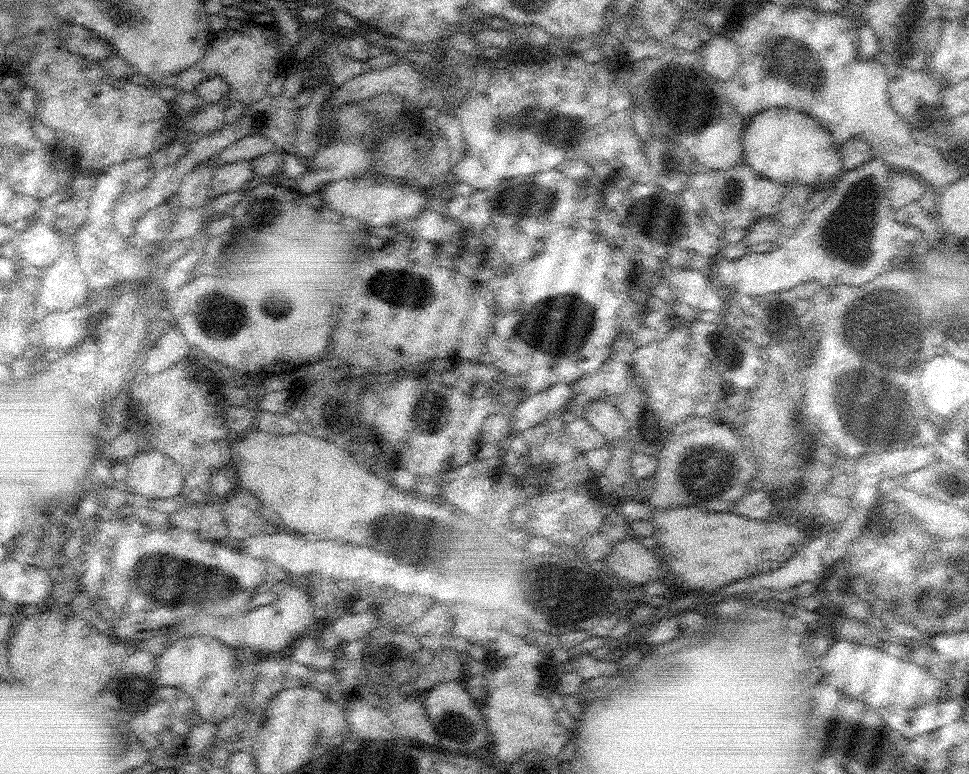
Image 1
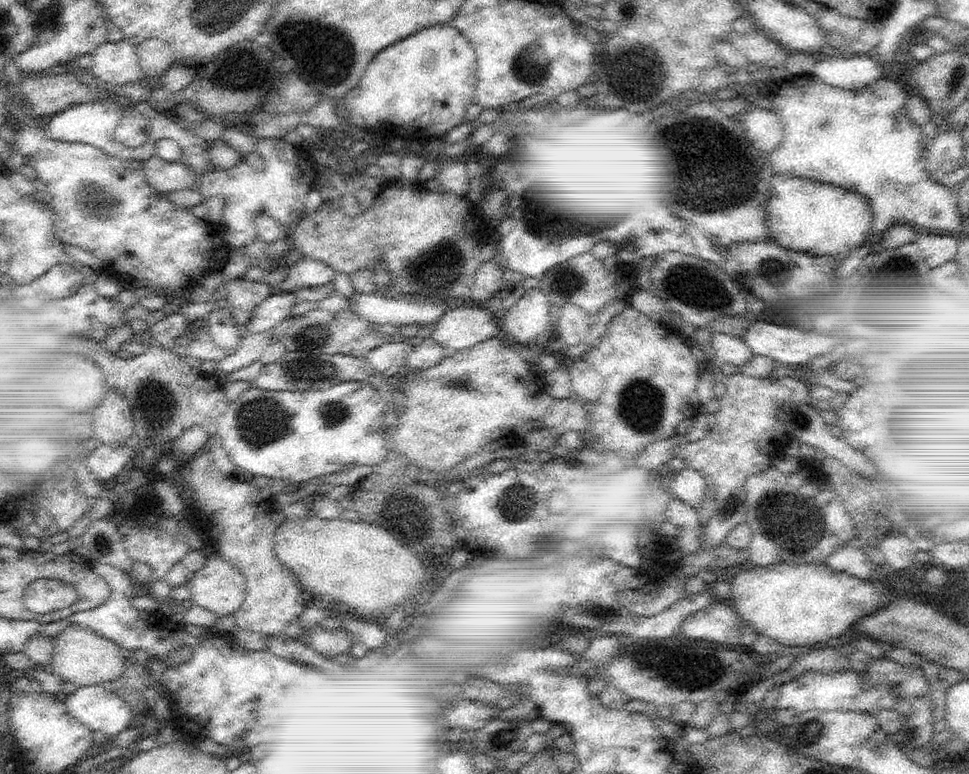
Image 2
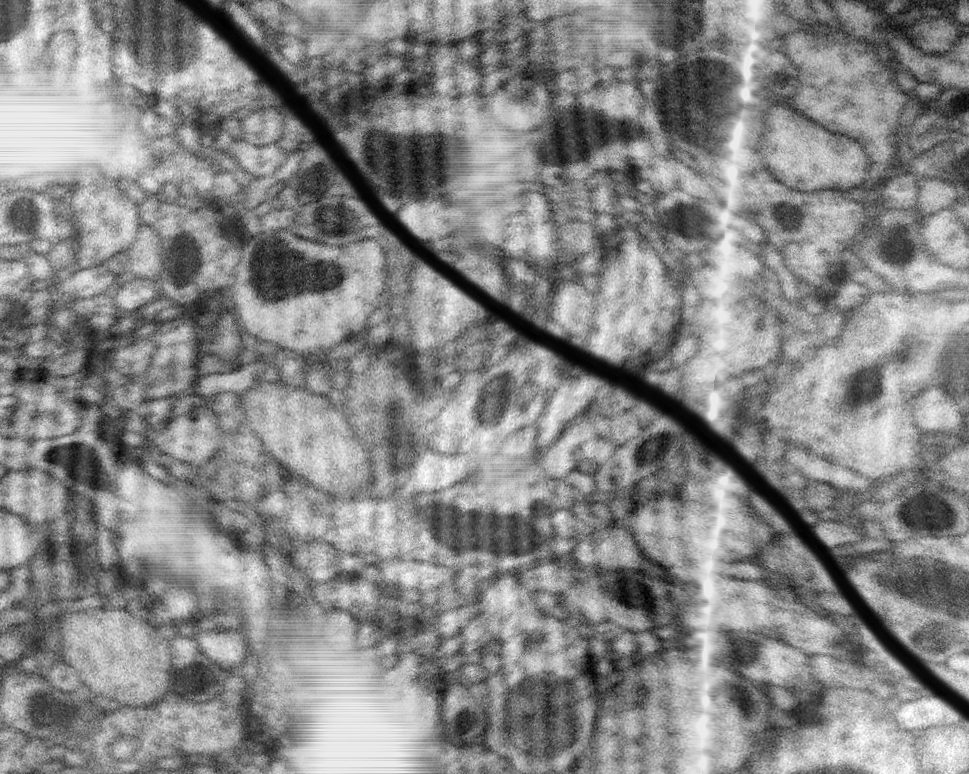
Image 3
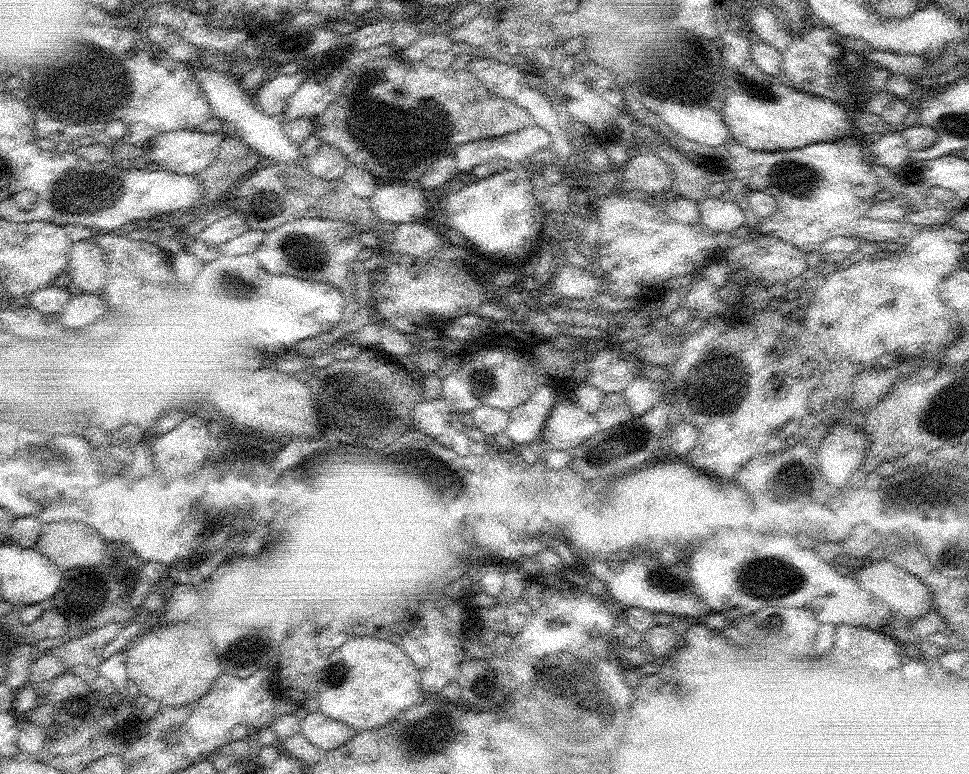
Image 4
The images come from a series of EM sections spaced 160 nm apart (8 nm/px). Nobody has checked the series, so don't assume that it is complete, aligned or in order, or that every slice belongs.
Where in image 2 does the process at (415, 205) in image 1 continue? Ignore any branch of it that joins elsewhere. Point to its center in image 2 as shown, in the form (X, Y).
(382, 311)

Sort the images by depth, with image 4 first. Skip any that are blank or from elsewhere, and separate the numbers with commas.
4, 3, 2, 1

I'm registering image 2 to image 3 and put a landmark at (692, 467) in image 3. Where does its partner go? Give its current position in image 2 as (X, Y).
(757, 532)

